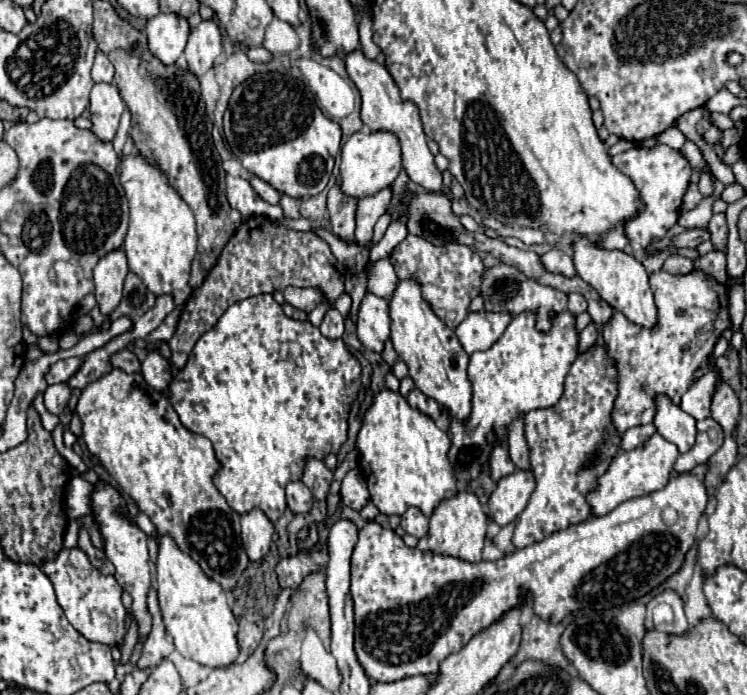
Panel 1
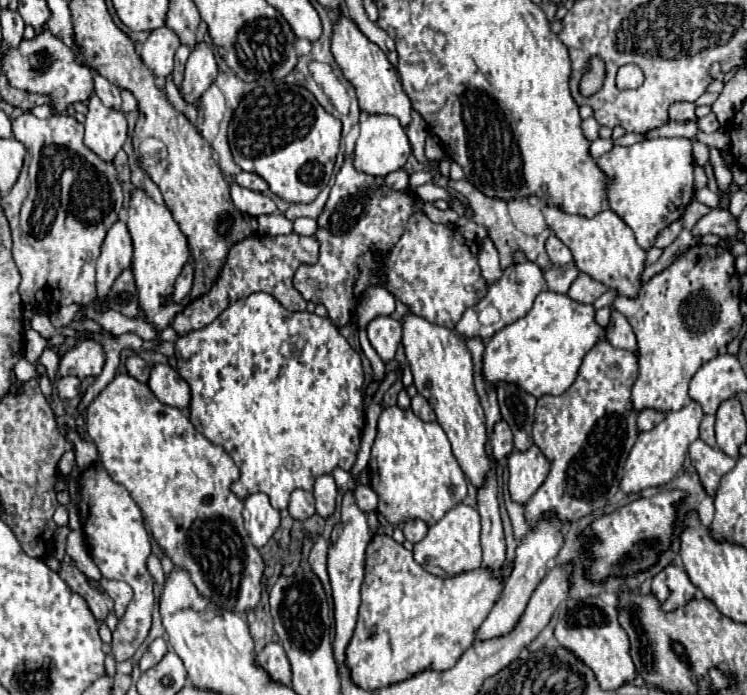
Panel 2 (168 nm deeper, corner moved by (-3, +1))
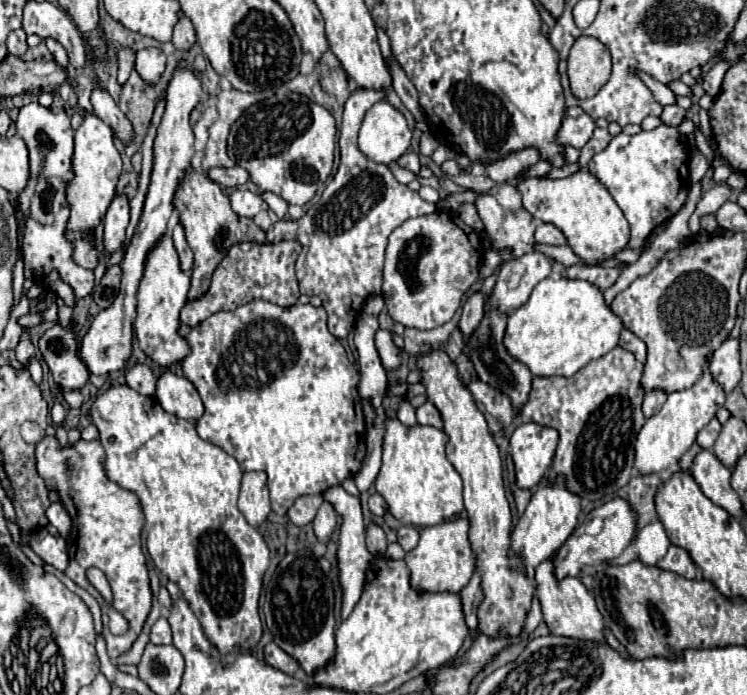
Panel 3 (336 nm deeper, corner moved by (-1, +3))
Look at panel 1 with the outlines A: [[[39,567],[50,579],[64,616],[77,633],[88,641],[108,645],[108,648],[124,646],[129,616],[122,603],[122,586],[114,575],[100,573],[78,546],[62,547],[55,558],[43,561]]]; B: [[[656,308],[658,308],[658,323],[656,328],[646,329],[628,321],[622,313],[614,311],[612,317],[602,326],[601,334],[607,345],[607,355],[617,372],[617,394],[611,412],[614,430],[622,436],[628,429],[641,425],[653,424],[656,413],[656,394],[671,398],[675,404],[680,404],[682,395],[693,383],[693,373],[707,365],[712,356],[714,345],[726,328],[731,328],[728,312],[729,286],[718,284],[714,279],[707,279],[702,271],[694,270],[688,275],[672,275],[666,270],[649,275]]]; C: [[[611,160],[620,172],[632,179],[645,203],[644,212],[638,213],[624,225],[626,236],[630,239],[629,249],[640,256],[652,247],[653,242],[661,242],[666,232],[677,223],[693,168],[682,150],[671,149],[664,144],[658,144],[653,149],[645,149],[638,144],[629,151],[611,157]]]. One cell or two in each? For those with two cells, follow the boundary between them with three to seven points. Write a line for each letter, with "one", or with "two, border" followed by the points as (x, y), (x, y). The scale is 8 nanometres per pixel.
A: one
B: one
C: one

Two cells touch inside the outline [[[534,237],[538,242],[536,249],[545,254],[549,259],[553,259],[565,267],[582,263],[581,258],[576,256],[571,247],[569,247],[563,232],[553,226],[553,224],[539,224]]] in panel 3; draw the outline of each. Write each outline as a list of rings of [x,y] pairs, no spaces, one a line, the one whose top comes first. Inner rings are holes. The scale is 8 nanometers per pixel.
[[[542,223],[539,224],[535,231],[535,240],[538,244],[550,246],[565,246],[568,245],[567,239],[561,230],[553,224]]]
[[[536,244],[536,249],[542,252],[542,254],[545,254],[549,259],[553,259],[555,262],[561,263],[565,267],[572,266],[572,264],[582,263],[581,258],[575,255],[569,245],[550,246]]]

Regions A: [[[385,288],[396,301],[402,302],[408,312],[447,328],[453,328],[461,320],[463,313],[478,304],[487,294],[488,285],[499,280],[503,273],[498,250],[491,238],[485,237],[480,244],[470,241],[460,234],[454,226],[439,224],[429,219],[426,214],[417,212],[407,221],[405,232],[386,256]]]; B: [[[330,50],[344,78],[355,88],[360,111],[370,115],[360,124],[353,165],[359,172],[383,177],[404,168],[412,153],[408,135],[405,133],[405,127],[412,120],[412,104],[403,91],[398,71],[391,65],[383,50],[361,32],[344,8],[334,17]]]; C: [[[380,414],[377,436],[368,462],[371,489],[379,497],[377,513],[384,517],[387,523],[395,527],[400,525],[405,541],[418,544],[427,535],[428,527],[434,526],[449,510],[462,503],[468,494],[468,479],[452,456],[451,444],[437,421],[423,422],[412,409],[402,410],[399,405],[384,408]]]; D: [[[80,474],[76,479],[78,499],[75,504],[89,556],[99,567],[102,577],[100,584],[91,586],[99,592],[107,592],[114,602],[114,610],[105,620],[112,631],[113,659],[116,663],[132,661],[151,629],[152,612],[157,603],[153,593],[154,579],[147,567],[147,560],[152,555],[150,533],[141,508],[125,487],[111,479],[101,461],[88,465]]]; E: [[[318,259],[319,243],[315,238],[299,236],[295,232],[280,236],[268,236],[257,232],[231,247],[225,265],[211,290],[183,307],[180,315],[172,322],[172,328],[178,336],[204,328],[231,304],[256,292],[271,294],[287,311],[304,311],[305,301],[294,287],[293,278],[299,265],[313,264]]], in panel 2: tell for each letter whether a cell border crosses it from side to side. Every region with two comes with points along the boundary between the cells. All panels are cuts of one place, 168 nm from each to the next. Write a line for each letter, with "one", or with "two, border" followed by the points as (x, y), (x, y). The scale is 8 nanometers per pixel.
A: two, border (479, 244), (477, 247), (477, 261), (480, 273), (488, 284)
B: two, border (370, 115), (372, 113), (388, 113), (393, 115), (404, 127)
C: two, border (401, 526), (409, 519), (418, 518), (427, 527)
D: two, border (102, 578), (124, 581), (132, 589), (132, 597), (112, 632)
E: one

